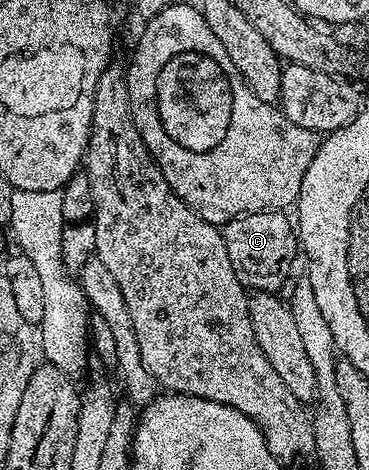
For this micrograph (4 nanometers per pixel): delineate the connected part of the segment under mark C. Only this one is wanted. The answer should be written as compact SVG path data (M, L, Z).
M262 211L261 213L249 213L237 217L233 221L222 224L225 250L229 252L229 265L233 265L233 273L237 273L237 281L248 292L269 291L282 292L283 282L291 271L291 262L295 259L295 251L300 250L301 244L296 228L286 219L283 211Z

